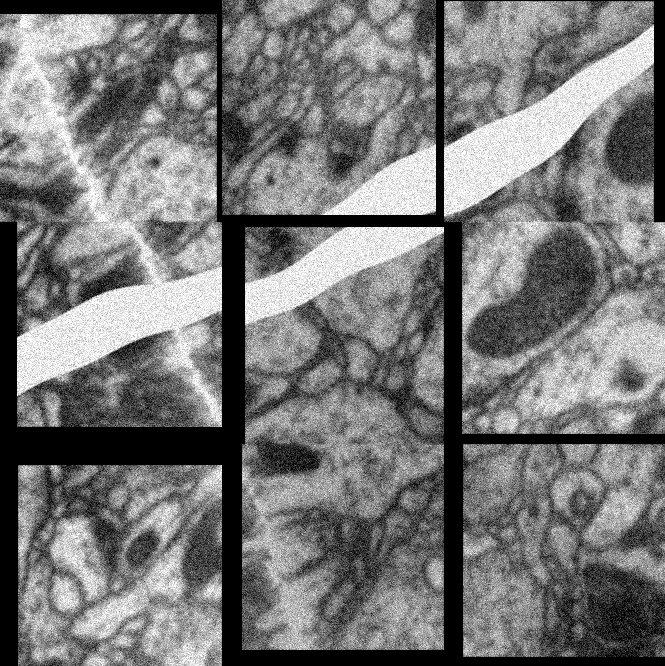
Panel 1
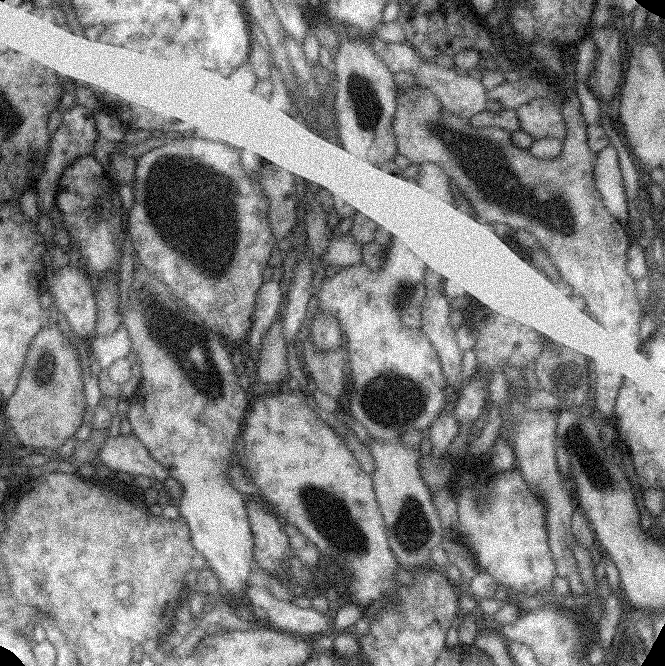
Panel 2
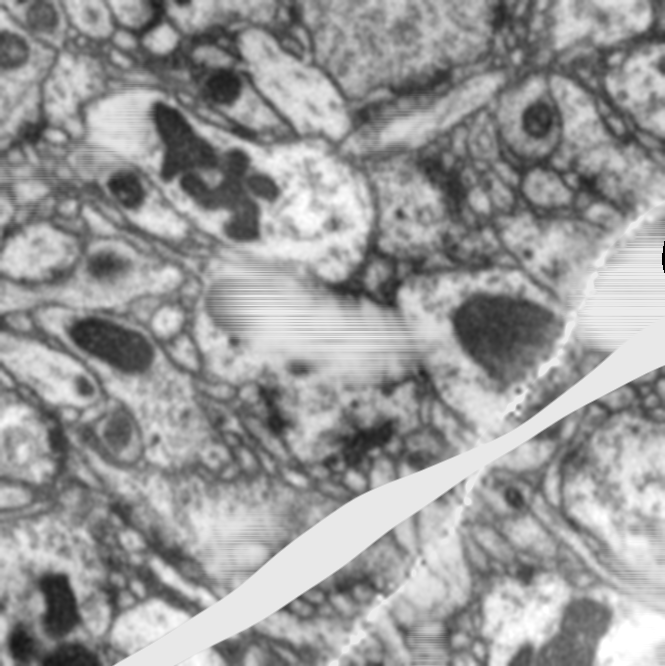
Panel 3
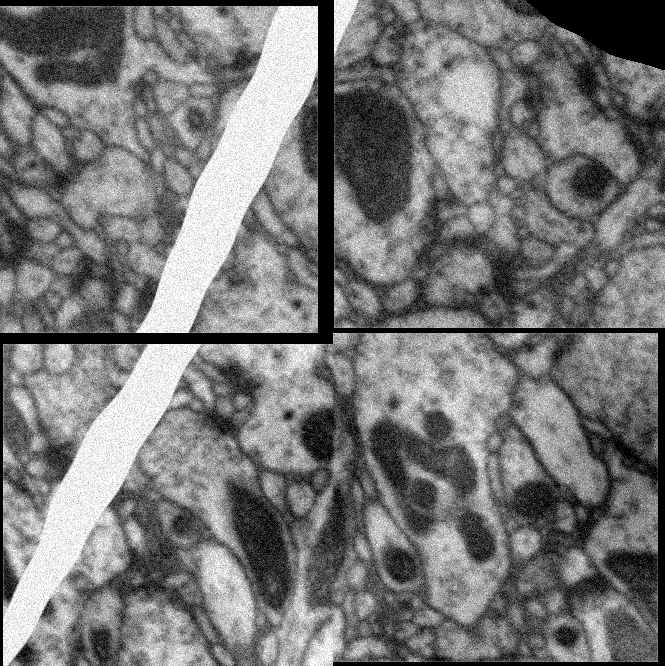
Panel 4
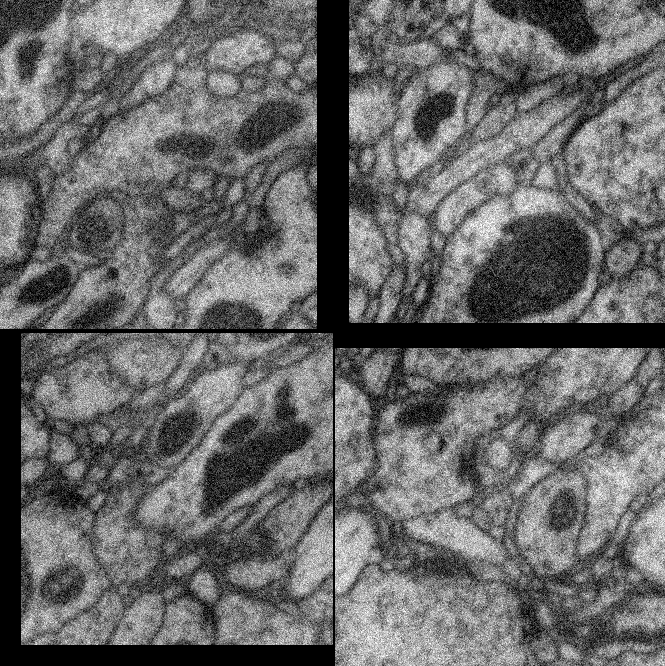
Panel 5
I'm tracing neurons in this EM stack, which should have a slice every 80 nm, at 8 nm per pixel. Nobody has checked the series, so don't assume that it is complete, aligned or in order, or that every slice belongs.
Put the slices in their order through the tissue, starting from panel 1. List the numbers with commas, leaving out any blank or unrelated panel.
1, 4, 3, 5, 2

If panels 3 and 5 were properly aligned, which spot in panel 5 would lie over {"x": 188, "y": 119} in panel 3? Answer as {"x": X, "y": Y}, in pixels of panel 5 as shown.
{"x": 228, "y": 512}

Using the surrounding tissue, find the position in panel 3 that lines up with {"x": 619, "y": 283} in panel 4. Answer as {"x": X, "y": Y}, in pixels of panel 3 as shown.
{"x": 447, "y": 64}

